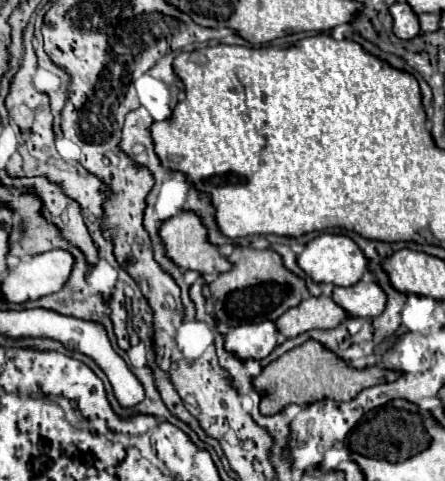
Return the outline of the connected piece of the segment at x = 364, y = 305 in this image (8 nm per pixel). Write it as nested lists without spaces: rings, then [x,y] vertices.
[[[371,272],[363,274],[363,278],[355,286],[333,288],[331,298],[349,316],[357,316],[357,318],[379,316],[383,312],[383,308],[385,308],[385,302],[387,302],[387,296],[377,286]]]

